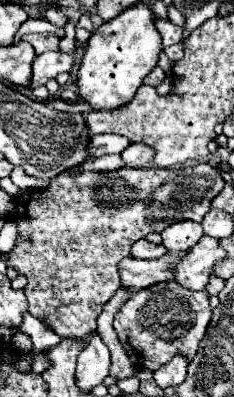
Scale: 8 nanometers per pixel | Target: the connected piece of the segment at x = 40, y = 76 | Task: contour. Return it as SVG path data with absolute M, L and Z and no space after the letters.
M55 50L55 52L39 54L33 62L33 84L31 84L31 88L43 86L49 78L55 78L61 72L69 72L73 62L75 62L73 52L69 52L69 54L63 52L61 54L59 50Z

